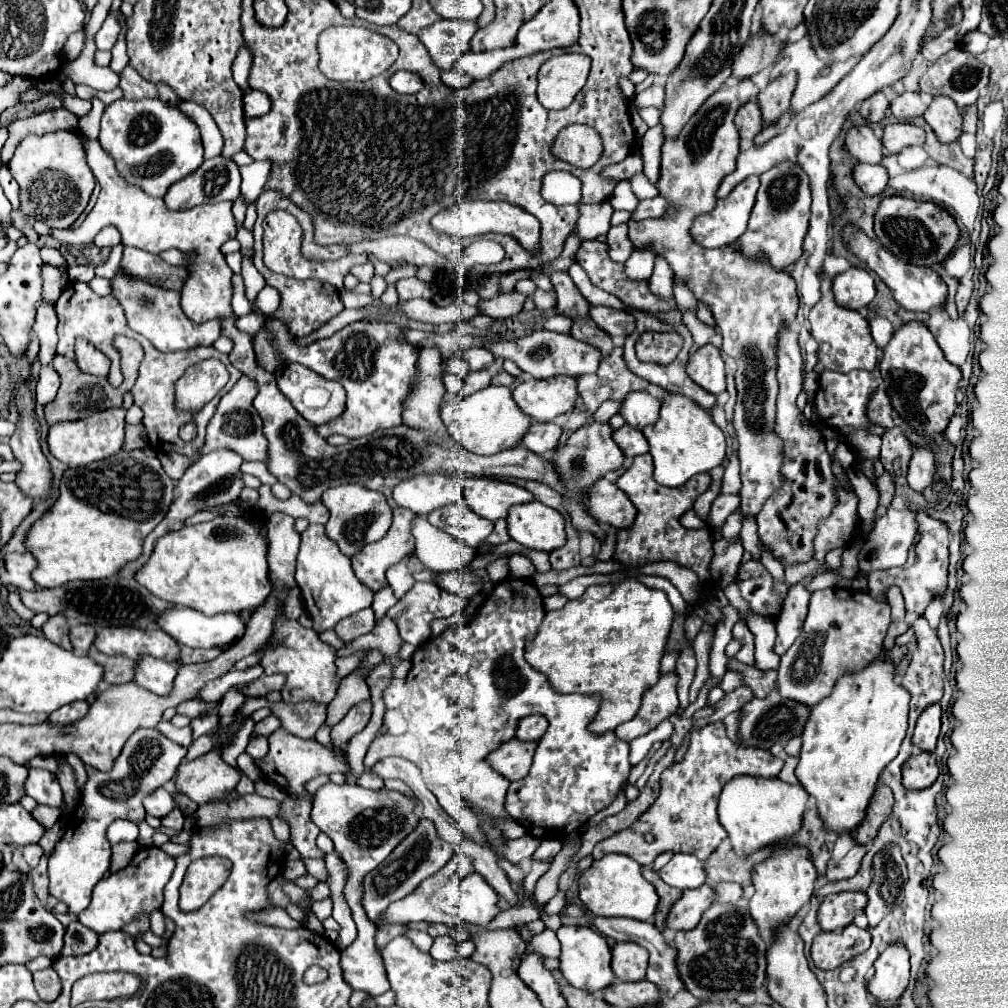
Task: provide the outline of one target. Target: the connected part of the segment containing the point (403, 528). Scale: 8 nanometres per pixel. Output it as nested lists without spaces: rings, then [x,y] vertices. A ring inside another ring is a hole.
[[[395,508],[389,532],[379,542],[369,544],[359,554],[355,554],[353,570],[357,578],[373,592],[385,588],[387,568],[401,562],[405,554],[411,554],[413,552],[411,544],[413,536],[411,526],[405,524],[405,508]]]

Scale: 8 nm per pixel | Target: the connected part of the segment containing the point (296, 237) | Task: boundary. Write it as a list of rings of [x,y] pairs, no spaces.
[[[273,210],[267,214],[265,222],[265,236],[263,236],[263,246],[265,246],[265,264],[269,270],[277,272],[277,274],[285,274],[298,280],[321,280],[321,282],[329,282],[331,286],[335,286],[337,290],[343,288],[343,274],[348,274],[354,266],[364,264],[368,261],[367,256],[360,255],[347,255],[335,260],[335,262],[309,262],[307,258],[303,258],[301,254],[301,226],[297,224],[295,216],[291,216],[289,212],[283,210]]]

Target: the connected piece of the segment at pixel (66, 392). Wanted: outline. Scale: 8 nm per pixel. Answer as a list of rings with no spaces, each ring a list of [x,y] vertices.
[[[57,354],[57,358],[53,360],[53,368],[61,376],[61,386],[59,386],[55,400],[45,404],[45,420],[49,426],[53,426],[57,422],[73,422],[79,418],[87,418],[99,410],[117,408],[123,404],[123,394],[119,388],[113,388],[107,382],[107,378],[99,378],[99,376],[91,376],[91,374],[81,372],[71,358],[63,358]]]

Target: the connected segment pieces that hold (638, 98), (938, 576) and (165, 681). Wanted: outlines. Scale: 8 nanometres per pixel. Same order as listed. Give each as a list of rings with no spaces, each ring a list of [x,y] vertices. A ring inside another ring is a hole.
[[[653,85],[650,88],[635,95],[633,104],[635,107],[656,107],[660,110],[664,107],[665,90],[664,87]]]
[[[917,512],[915,516],[917,520],[917,540],[913,544],[913,550],[909,552],[909,560],[901,566],[901,568],[889,568],[889,570],[877,570],[871,572],[867,576],[869,580],[869,594],[875,600],[883,600],[883,592],[889,586],[899,586],[905,598],[905,606],[909,612],[915,612],[917,616],[921,616],[925,612],[925,608],[929,606],[931,598],[937,592],[943,592],[947,586],[947,564],[949,564],[949,530],[943,522],[933,520],[931,516],[927,516],[925,512]]]
[[[141,658],[137,662],[135,682],[157,696],[167,696],[171,692],[173,678],[175,678],[175,666],[165,660]]]

